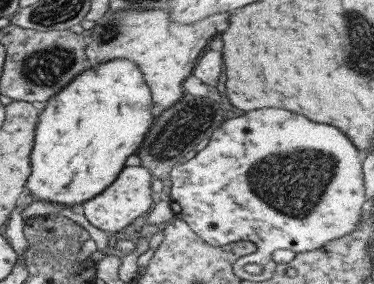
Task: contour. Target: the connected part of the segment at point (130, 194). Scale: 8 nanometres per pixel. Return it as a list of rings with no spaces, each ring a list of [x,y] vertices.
[[[140,165],[137,167],[124,166],[111,185],[95,198],[82,203],[81,212],[84,219],[104,233],[121,233],[136,218],[146,216],[148,209],[151,209],[151,203],[153,203],[150,191],[151,181],[149,171]]]

